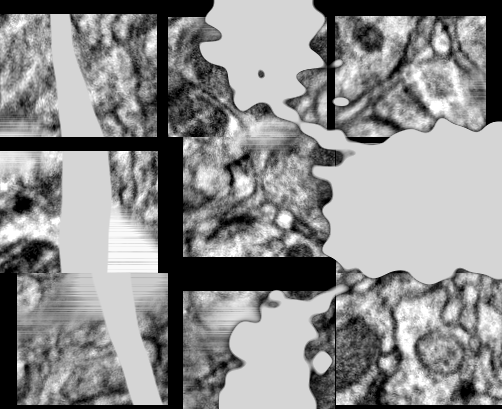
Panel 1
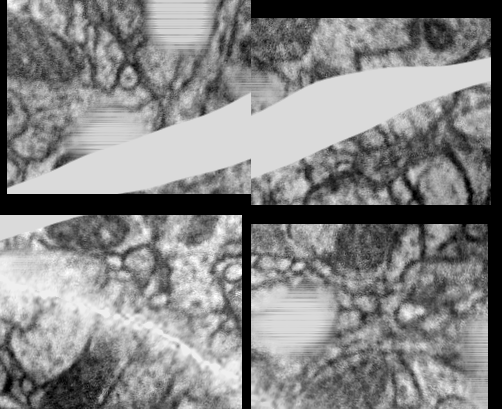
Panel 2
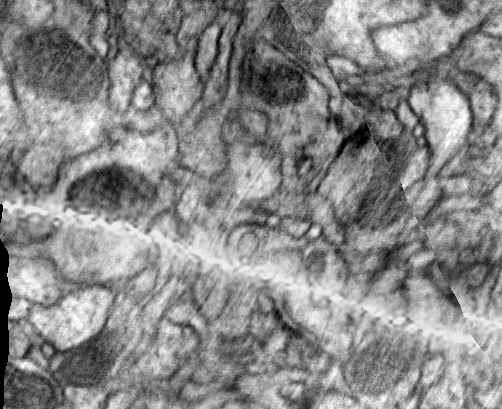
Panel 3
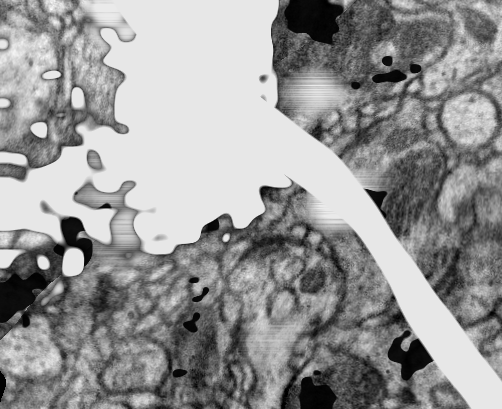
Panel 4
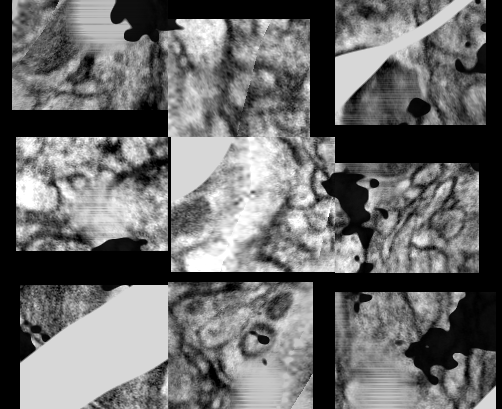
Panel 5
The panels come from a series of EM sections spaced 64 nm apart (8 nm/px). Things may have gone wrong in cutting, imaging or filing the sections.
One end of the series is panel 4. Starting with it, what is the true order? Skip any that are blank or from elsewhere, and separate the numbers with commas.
4, 1, 5, 3, 2

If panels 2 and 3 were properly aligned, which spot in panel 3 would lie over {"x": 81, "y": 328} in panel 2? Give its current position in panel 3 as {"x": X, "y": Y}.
{"x": 100, "y": 307}

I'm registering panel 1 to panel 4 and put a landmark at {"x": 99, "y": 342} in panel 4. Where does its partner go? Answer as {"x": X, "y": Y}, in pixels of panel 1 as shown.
{"x": 62, "y": 352}

